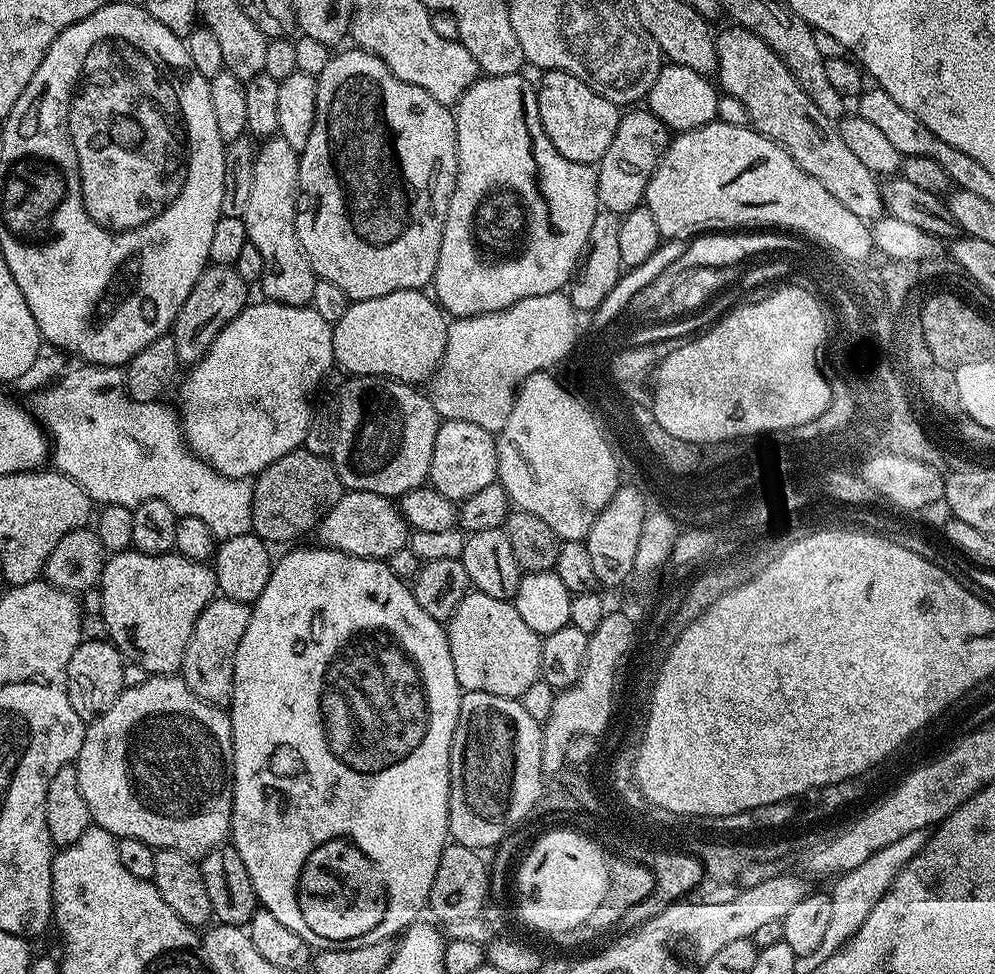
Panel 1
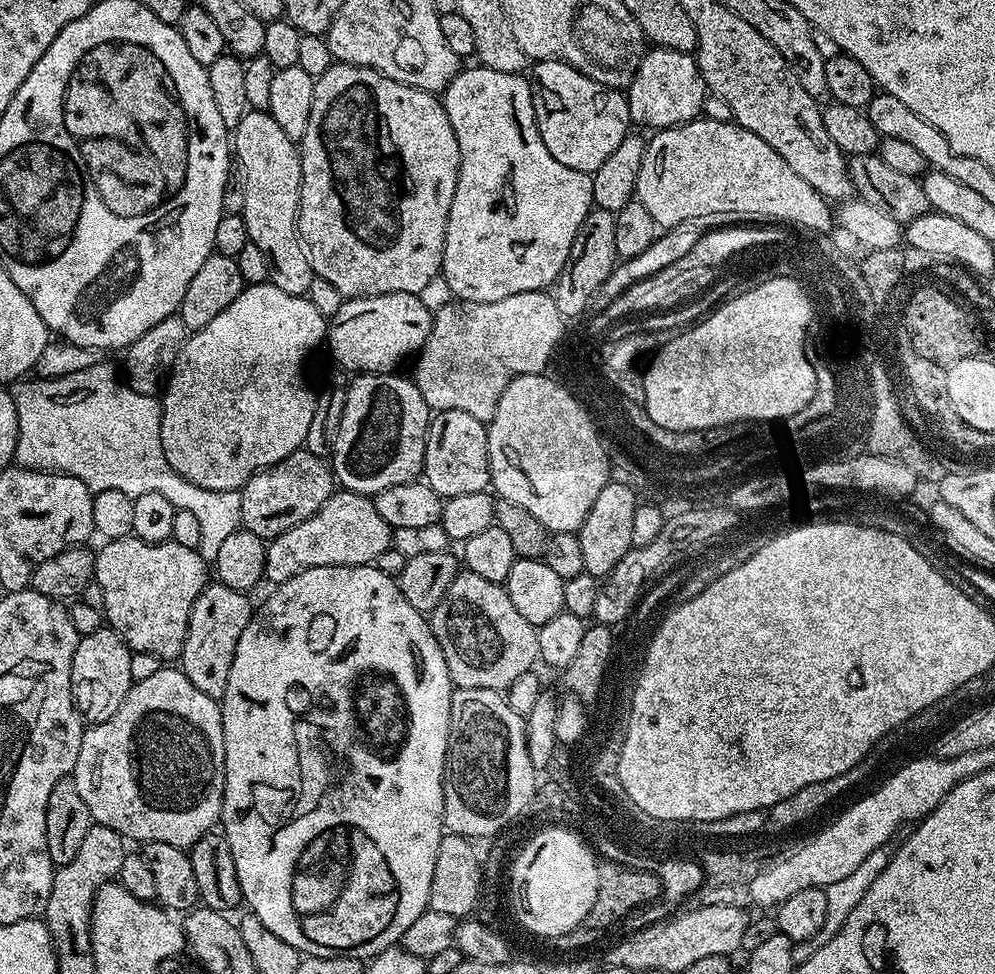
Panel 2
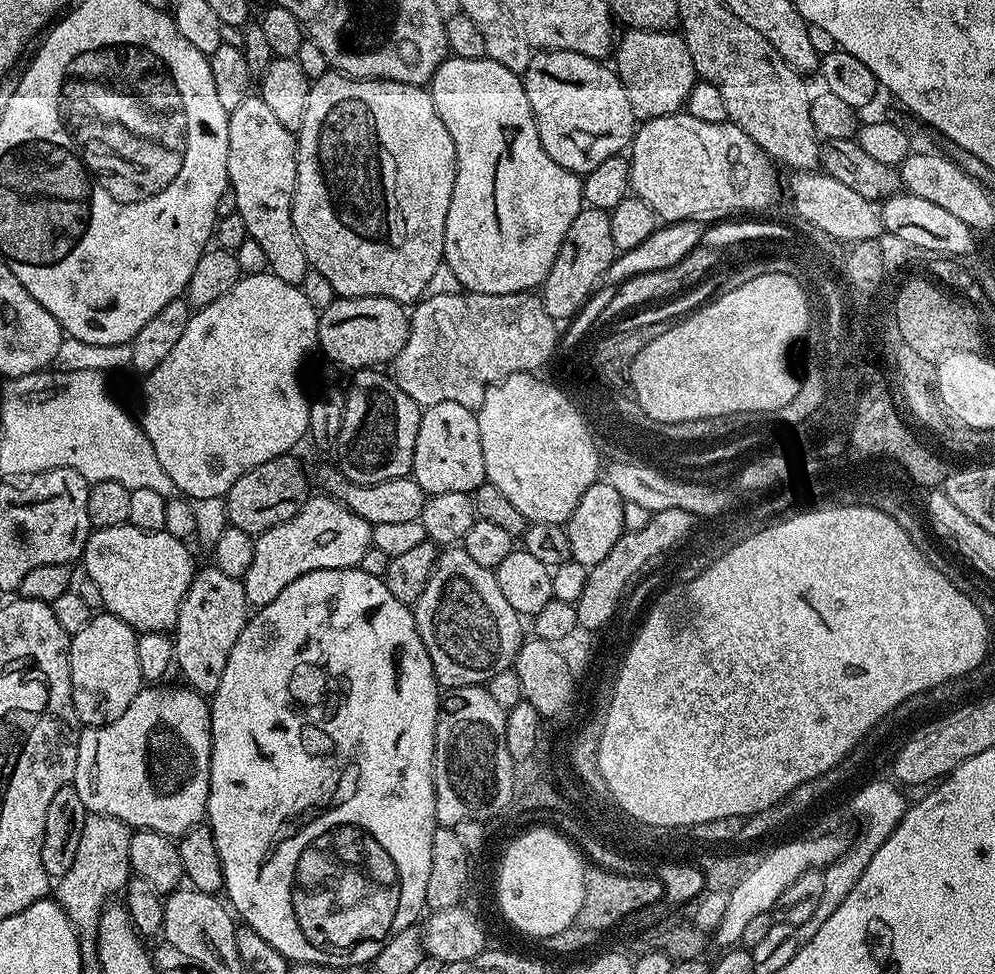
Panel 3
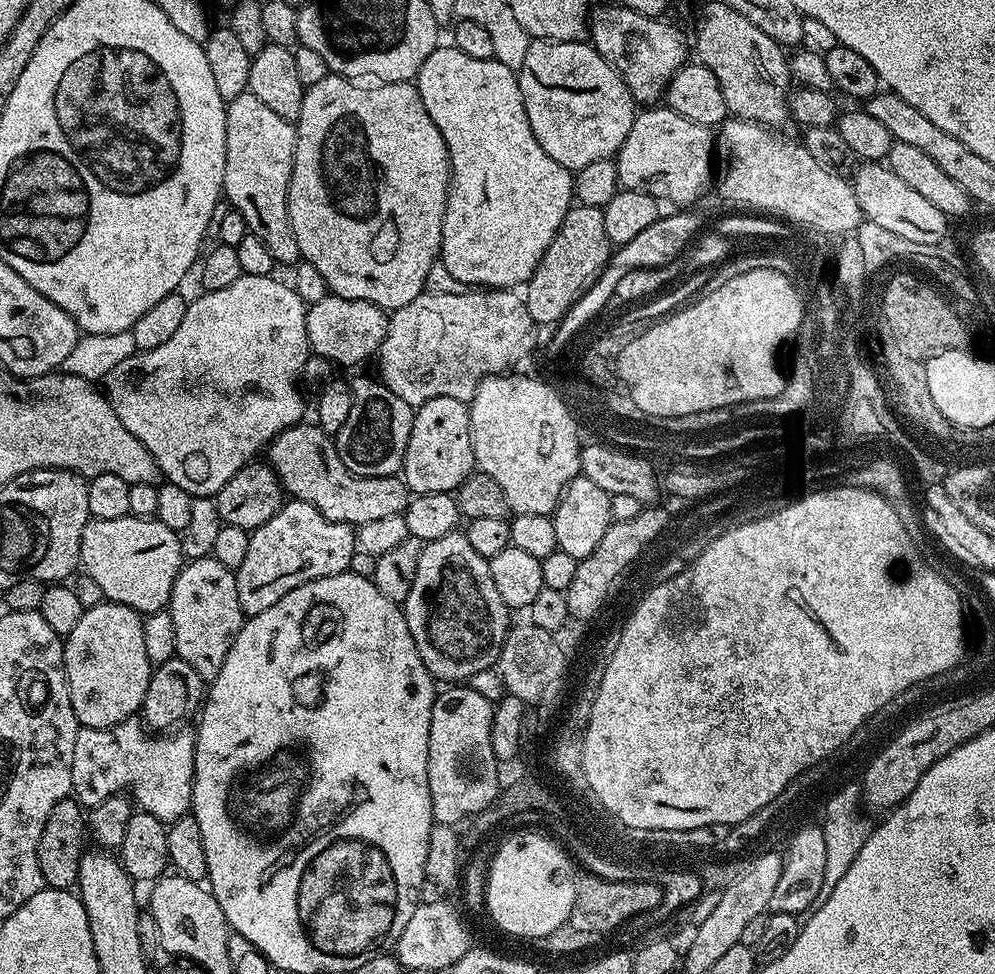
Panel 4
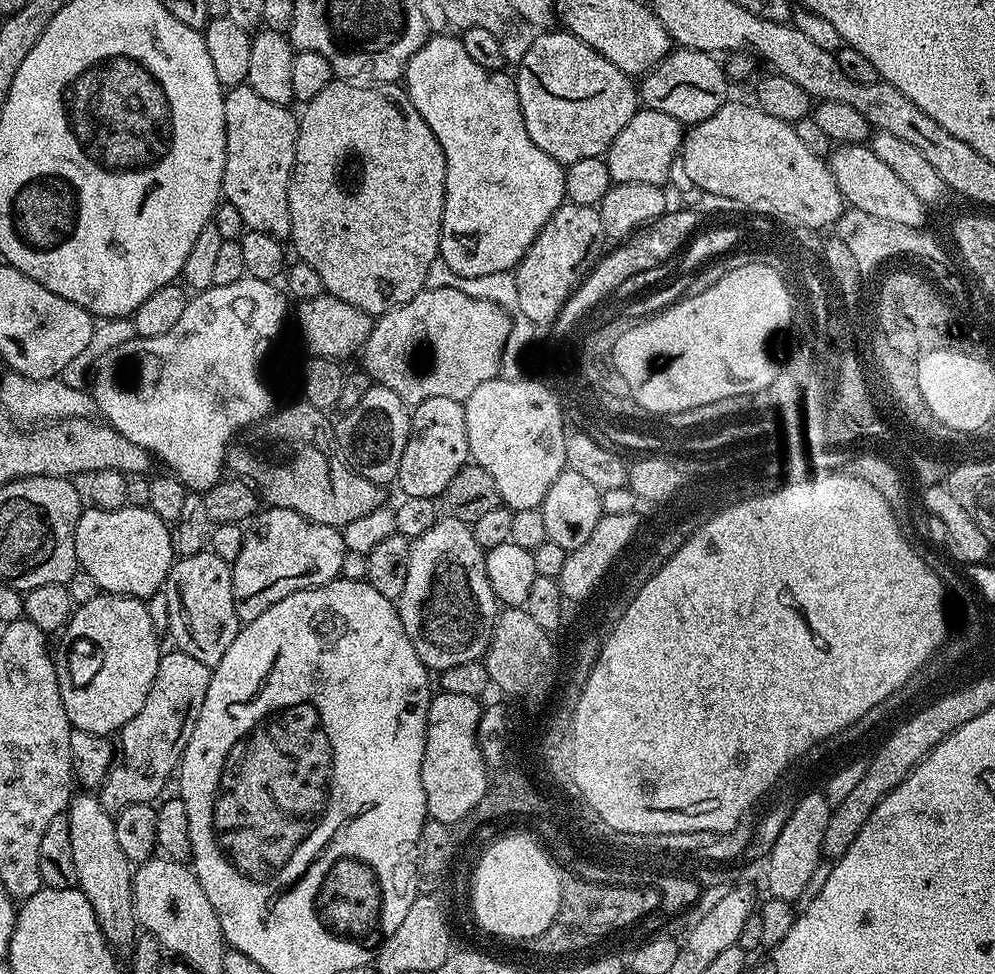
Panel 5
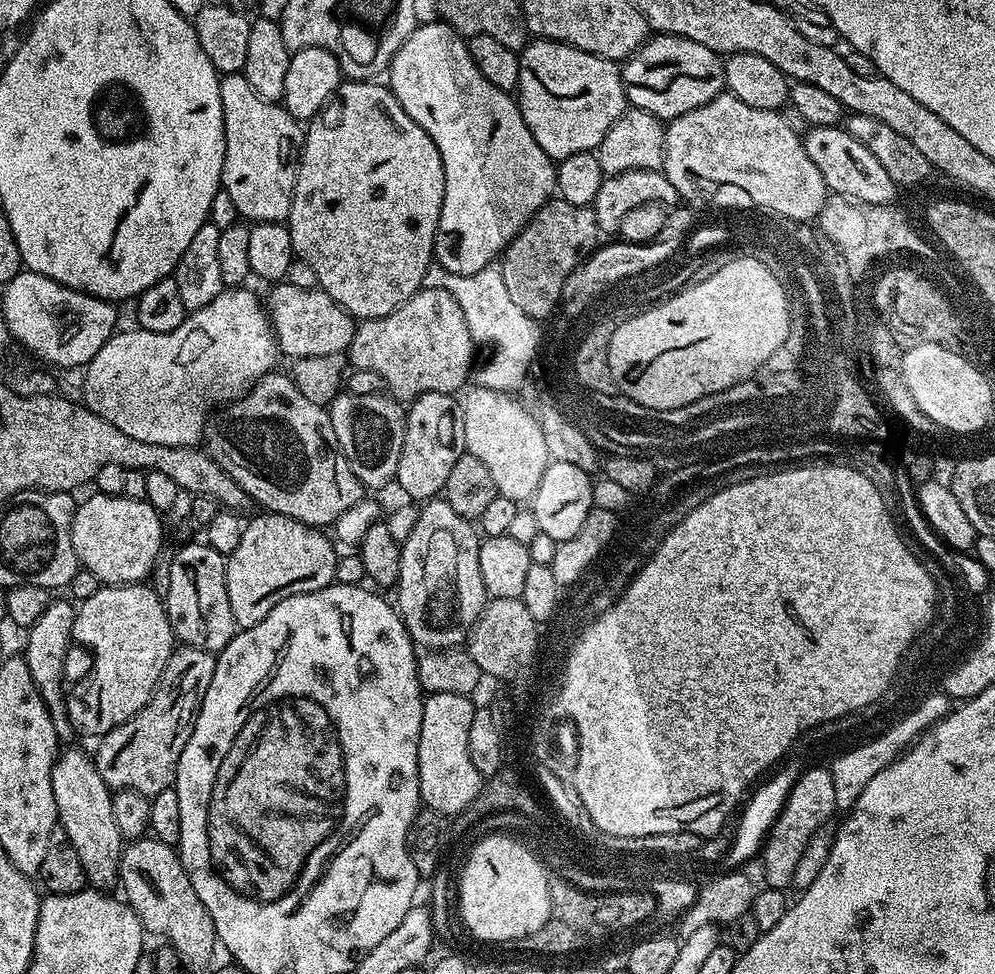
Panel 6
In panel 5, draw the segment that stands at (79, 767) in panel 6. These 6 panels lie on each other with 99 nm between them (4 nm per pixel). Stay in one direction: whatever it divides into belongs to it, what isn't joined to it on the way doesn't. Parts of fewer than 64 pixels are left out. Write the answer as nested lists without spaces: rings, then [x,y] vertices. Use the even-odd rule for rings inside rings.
[[[80,795],[69,804],[66,813],[70,822],[70,846],[74,850],[74,866],[78,866],[78,887],[86,894],[98,918],[98,926],[109,944],[116,950],[128,950],[138,935],[138,921],[132,901],[134,868],[120,849],[113,813],[107,812],[95,795]]]

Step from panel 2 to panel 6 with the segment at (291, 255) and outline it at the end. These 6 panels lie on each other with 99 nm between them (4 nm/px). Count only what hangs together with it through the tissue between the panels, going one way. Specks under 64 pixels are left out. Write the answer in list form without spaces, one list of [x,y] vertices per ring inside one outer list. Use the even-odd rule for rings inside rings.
[[[229,72],[220,76],[220,97],[226,142],[226,154],[220,179],[222,191],[230,194],[230,199],[236,207],[237,217],[245,221],[257,224],[266,222],[278,224],[287,221],[296,185],[298,146],[303,145],[304,142],[305,129],[301,121],[294,119],[279,103],[254,94],[254,86],[250,86],[250,82],[246,82],[244,75],[238,72]]]

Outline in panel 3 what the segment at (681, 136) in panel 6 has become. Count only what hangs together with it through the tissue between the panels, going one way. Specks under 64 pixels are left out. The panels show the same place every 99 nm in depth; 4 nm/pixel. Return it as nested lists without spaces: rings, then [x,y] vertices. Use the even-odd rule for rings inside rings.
[[[823,170],[793,171],[790,176],[788,192],[792,195],[792,208],[805,225],[822,230],[836,242],[848,240],[849,245],[857,244],[860,240],[875,240],[881,235],[880,210],[873,201],[850,190]]]

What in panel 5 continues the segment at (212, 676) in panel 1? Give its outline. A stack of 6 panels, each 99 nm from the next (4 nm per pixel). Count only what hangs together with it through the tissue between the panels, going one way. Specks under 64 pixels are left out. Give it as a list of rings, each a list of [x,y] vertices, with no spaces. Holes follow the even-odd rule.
[[[210,550],[181,556],[168,571],[163,590],[170,606],[168,632],[179,651],[198,658],[208,668],[222,662],[222,654],[230,650],[230,642],[239,634],[242,622],[238,610],[234,610],[232,589],[232,565],[222,562]]]

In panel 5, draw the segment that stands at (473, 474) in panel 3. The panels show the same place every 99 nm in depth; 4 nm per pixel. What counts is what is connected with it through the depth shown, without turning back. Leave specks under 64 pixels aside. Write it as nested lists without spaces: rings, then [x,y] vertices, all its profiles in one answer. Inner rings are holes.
[[[426,398],[426,402],[411,409],[410,415],[410,434],[406,450],[402,450],[395,483],[400,484],[404,496],[443,497],[446,486],[450,486],[450,478],[454,478],[454,474],[470,460],[464,405],[454,398]]]

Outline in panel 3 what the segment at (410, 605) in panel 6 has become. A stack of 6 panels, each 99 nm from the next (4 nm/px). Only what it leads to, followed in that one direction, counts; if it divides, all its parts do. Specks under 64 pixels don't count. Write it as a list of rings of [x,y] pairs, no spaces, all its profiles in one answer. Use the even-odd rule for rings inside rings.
[[[462,546],[445,547],[437,555],[430,582],[426,582],[426,590],[422,590],[416,599],[414,615],[422,646],[426,646],[426,654],[430,654],[436,682],[441,689],[451,690],[464,684],[487,685],[494,674],[502,674],[502,670],[513,667],[516,663],[516,655],[522,643],[522,617],[514,610],[514,606],[510,606],[510,602],[506,602],[496,581],[495,571],[486,566],[478,566],[478,562],[474,562],[474,558],[470,558]]]

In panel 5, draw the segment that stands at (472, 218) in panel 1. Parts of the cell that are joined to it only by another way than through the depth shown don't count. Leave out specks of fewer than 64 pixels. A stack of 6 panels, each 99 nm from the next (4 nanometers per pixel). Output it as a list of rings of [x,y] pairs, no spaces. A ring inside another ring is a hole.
[[[429,35],[424,45],[412,55],[408,65],[404,67],[402,77],[402,84],[407,91],[410,102],[414,102],[414,110],[418,110],[418,114],[422,114],[426,126],[430,126],[430,130],[434,130],[434,138],[438,138],[438,142],[442,146],[442,154],[446,158],[446,190],[444,191],[439,257],[444,259],[450,269],[456,271],[460,277],[493,274],[499,271],[512,272],[526,254],[526,250],[530,250],[534,238],[538,238],[542,226],[546,226],[550,214],[554,214],[554,210],[558,210],[558,206],[565,203],[564,168],[554,158],[550,158],[550,154],[546,154],[546,150],[542,150],[530,138],[530,134],[526,130],[526,122],[522,118],[515,79],[509,73],[507,76],[507,71],[491,72],[478,66],[478,62],[474,62],[474,58],[470,58],[470,54],[466,54],[460,39],[455,35],[448,35]]]

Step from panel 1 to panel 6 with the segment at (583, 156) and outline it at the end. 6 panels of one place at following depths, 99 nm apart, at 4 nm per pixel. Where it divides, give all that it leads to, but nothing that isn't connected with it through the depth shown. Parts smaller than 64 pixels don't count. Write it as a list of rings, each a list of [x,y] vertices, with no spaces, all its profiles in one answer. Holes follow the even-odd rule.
[[[529,39],[520,49],[518,103],[534,142],[553,162],[600,147],[606,130],[629,107],[621,65],[559,40]]]

